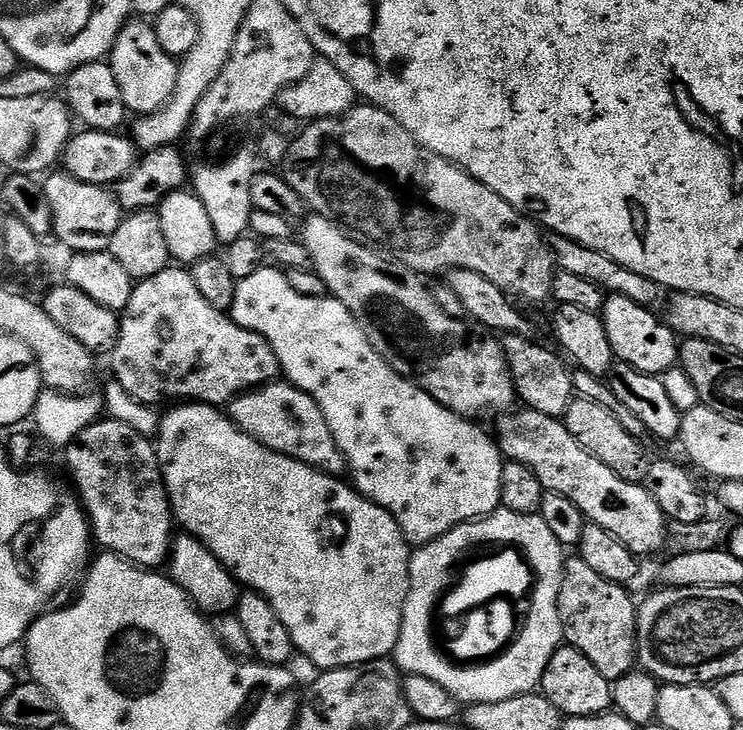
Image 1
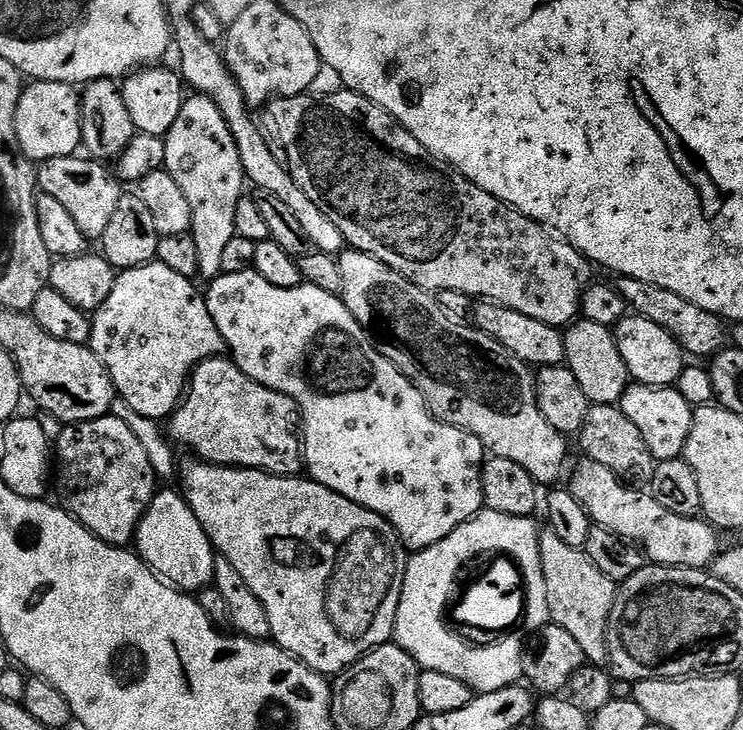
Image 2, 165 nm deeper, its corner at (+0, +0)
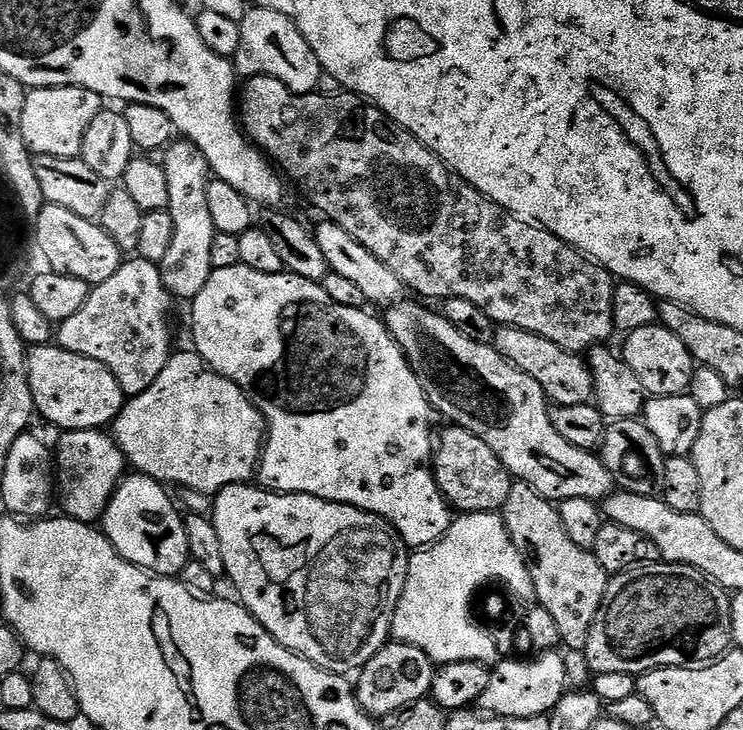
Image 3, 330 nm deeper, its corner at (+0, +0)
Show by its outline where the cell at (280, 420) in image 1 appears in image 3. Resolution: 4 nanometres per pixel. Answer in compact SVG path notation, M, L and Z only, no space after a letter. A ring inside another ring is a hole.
M195 350L188 352L173 351L172 357L166 362L166 366L162 366L162 374L158 374L158 378L154 378L154 382L146 390L142 390L142 394L131 397L125 403L123 410L116 415L116 419L110 425L110 435L116 441L116 445L122 450L125 461L129 465L132 464L137 473L141 476L149 476L154 478L158 483L165 486L173 486L177 489L189 488L190 490L198 490L202 494L212 496L222 491L226 486L234 486L235 484L247 484L257 475L260 467L260 453L264 450L264 442L266 439L266 425L264 415L257 410L254 402L250 402L250 398L243 392L234 382L230 382L230 378L226 378L222 374L218 374L213 368L208 366Z

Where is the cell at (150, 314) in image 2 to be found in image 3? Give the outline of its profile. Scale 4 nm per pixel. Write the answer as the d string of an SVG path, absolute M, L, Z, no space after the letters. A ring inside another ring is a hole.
M128 258L121 263L119 270L106 282L95 285L86 298L86 306L66 318L55 329L55 343L62 350L70 350L70 354L82 354L82 358L94 358L94 362L102 362L114 378L118 378L118 386L122 386L125 397L131 398L142 394L162 374L162 366L172 357L172 324L168 319L172 316L174 297L168 293L162 282L159 267L139 258Z

